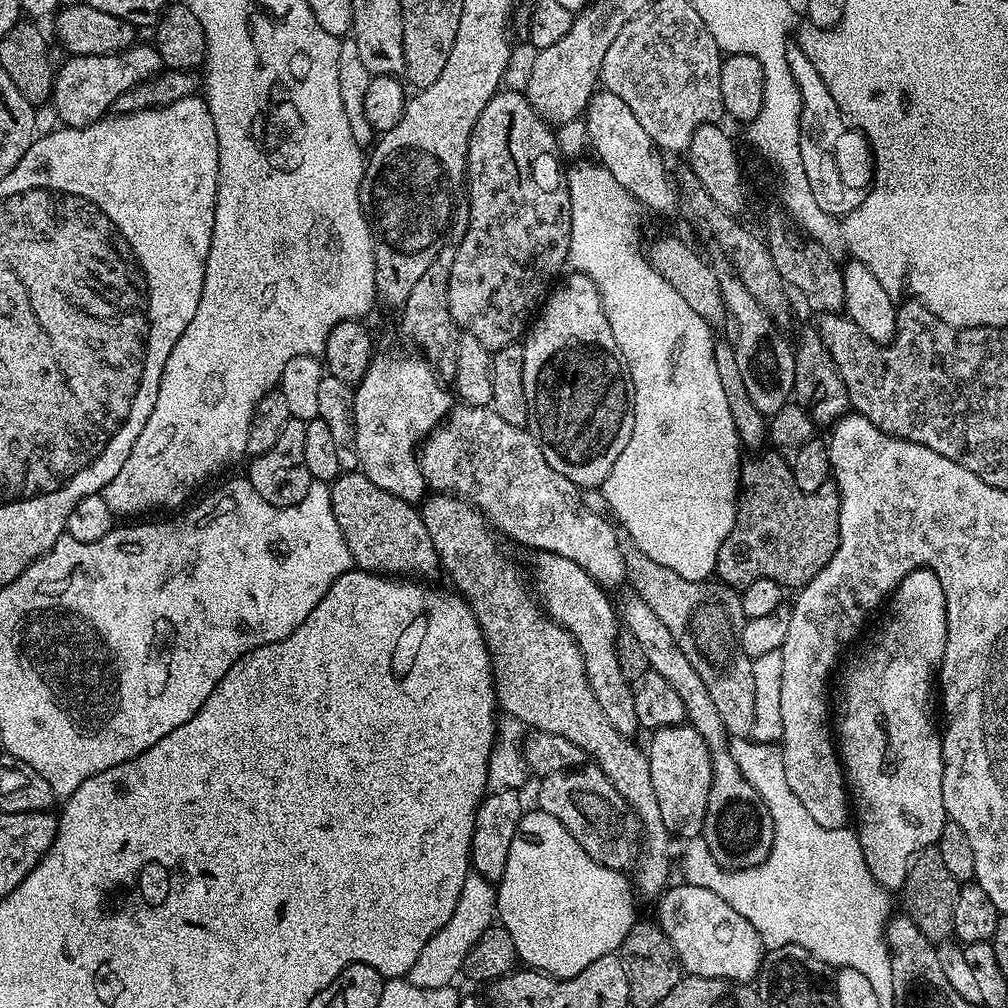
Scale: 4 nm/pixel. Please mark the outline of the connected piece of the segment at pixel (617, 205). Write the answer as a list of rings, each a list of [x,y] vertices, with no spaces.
[[[584,162],[573,163],[576,165],[574,165],[573,168],[569,167],[566,172],[568,189],[570,190],[570,206],[572,207],[572,225],[570,226],[570,250],[568,251],[568,258],[571,267],[575,269],[575,271],[581,272],[584,276],[589,276],[594,282],[594,286],[598,286],[598,294],[602,298],[602,307],[606,314],[606,322],[610,322],[610,330],[614,334],[614,342],[618,342],[618,350],[622,350],[624,361],[628,363],[628,375],[632,378],[632,401],[634,402],[634,430],[630,434],[630,442],[626,442],[626,450],[622,450],[622,454],[618,454],[618,462],[614,462],[610,474],[604,479],[602,491],[608,503],[611,515],[618,521],[619,527],[625,528],[628,531],[632,541],[642,550],[642,554],[646,554],[654,562],[658,562],[658,566],[666,566],[670,570],[674,570],[674,574],[682,574],[682,578],[686,578],[687,580],[707,580],[715,573],[718,550],[734,526],[734,518],[736,517],[736,497],[740,494],[740,466],[742,463],[742,455],[740,456],[740,452],[742,453],[740,436],[736,433],[734,418],[730,414],[730,405],[726,402],[726,390],[722,390],[722,381],[718,378],[718,362],[714,360],[714,350],[717,345],[717,341],[715,339],[712,340],[714,329],[711,324],[704,321],[702,317],[692,309],[690,302],[686,302],[686,298],[682,298],[682,294],[680,294],[670,282],[666,282],[666,278],[662,278],[662,274],[660,274],[658,270],[654,270],[654,266],[648,261],[647,255],[642,251],[642,244],[640,248],[640,212],[642,213],[640,201],[635,200],[628,191],[620,186],[610,174],[610,170],[606,170],[603,164],[599,162],[591,162],[592,164],[580,163]]]

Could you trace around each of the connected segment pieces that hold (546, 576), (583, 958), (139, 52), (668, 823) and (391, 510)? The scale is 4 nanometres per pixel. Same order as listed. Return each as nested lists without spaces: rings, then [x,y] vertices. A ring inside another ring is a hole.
[[[536,552],[533,557],[530,580],[544,611],[554,623],[567,628],[569,634],[578,642],[588,681],[598,698],[598,706],[602,706],[606,718],[610,718],[610,726],[614,726],[618,734],[629,738],[635,737],[635,732],[638,731],[635,691],[618,666],[616,649],[618,612],[613,601],[612,604],[608,601],[609,593],[601,588],[594,578],[590,578],[590,574],[586,574],[586,570],[578,566],[578,562],[570,562],[570,558],[562,554]]]
[[[539,810],[525,811],[518,822],[514,842],[510,842],[510,854],[506,857],[506,870],[496,890],[496,915],[499,923],[514,938],[514,950],[521,965],[532,970],[547,972],[557,980],[569,980],[590,962],[619,953],[626,934],[638,923],[636,916],[637,893],[627,875],[602,866],[574,842],[574,838],[550,814]]]
[[[137,42],[121,52],[101,56],[67,57],[64,65],[57,67],[52,81],[51,107],[56,109],[56,119],[66,128],[85,128],[96,120],[104,119],[119,96],[126,94],[143,80],[157,76],[164,68],[158,50],[151,43]]]
[[[687,723],[657,728],[651,733],[652,741],[646,744],[648,761],[650,762],[650,782],[654,782],[654,794],[658,798],[658,810],[662,810],[662,822],[673,837],[688,836],[696,838],[703,833],[706,806],[710,802],[710,786],[712,785],[712,751],[708,744]]]
[[[361,472],[343,473],[330,490],[334,518],[359,571],[414,578],[428,578],[424,576],[439,571],[437,550],[415,505],[375,486]]]

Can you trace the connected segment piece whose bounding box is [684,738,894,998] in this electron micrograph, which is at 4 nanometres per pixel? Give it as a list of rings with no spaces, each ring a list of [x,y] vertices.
[[[740,738],[731,745],[730,751],[734,762],[738,762],[738,770],[742,770],[746,782],[750,782],[750,786],[758,790],[762,802],[768,807],[768,813],[772,815],[772,849],[758,866],[725,870],[714,862],[703,838],[693,839],[689,843],[692,845],[684,852],[684,864],[688,867],[687,879],[693,884],[712,890],[714,894],[725,899],[738,914],[748,919],[761,936],[765,949],[797,944],[826,966],[836,970],[853,968],[860,971],[870,982],[874,994],[882,998],[891,998],[894,994],[894,974],[892,956],[888,952],[886,929],[894,909],[892,900],[888,897],[891,896],[889,889],[883,888],[866,866],[859,835],[848,826],[827,828],[814,822],[806,806],[802,806],[794,790],[790,790],[790,782],[786,782],[784,754],[779,743],[762,744]]]

